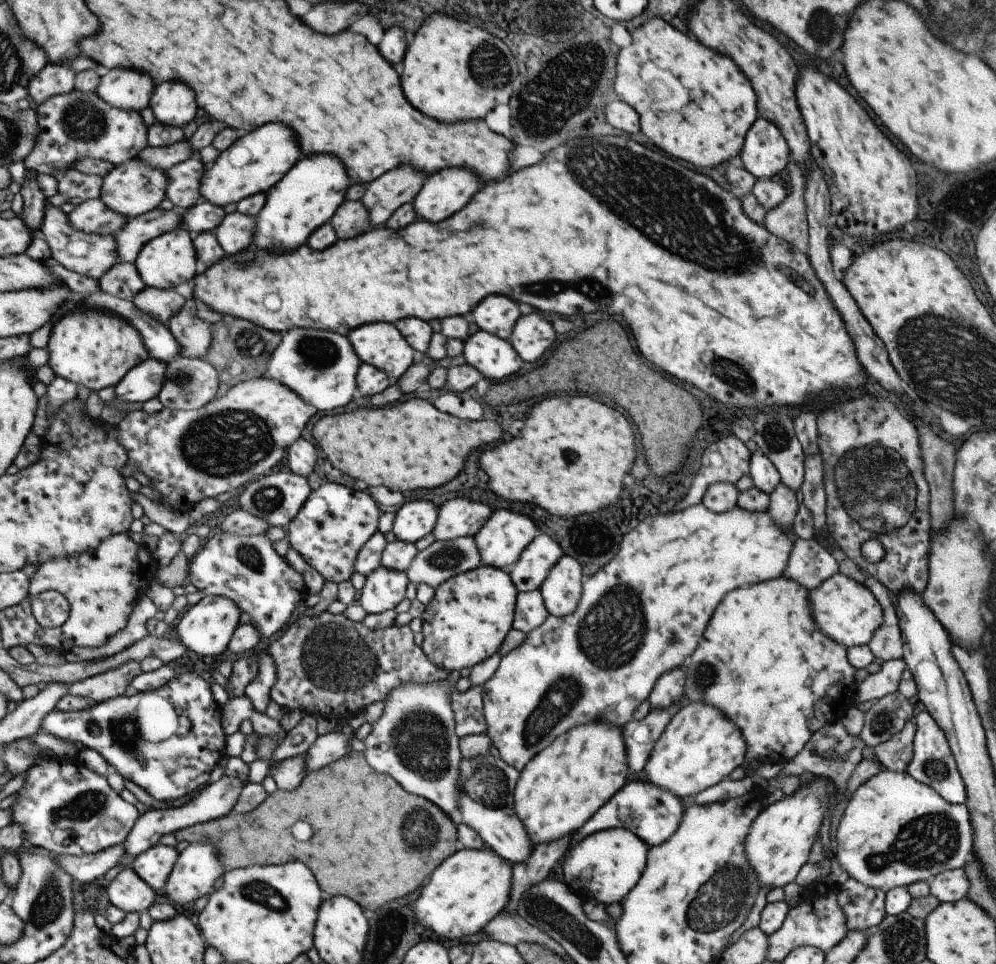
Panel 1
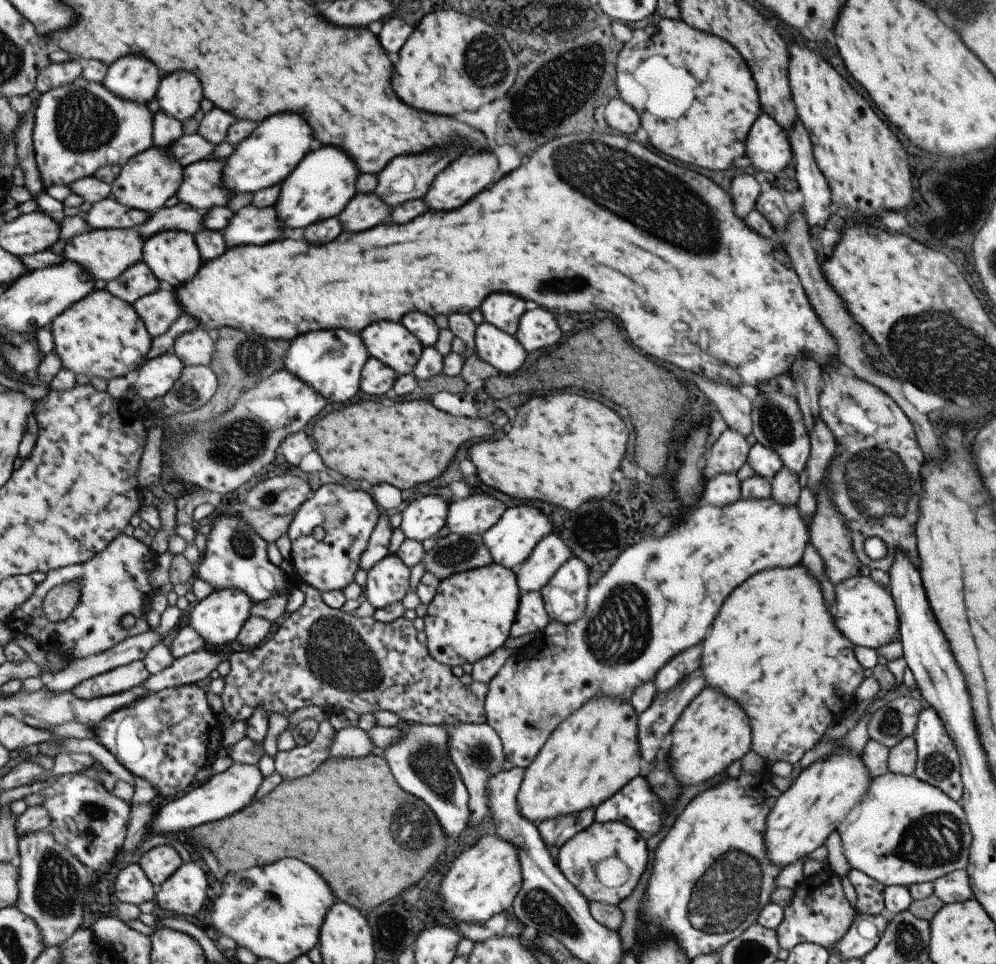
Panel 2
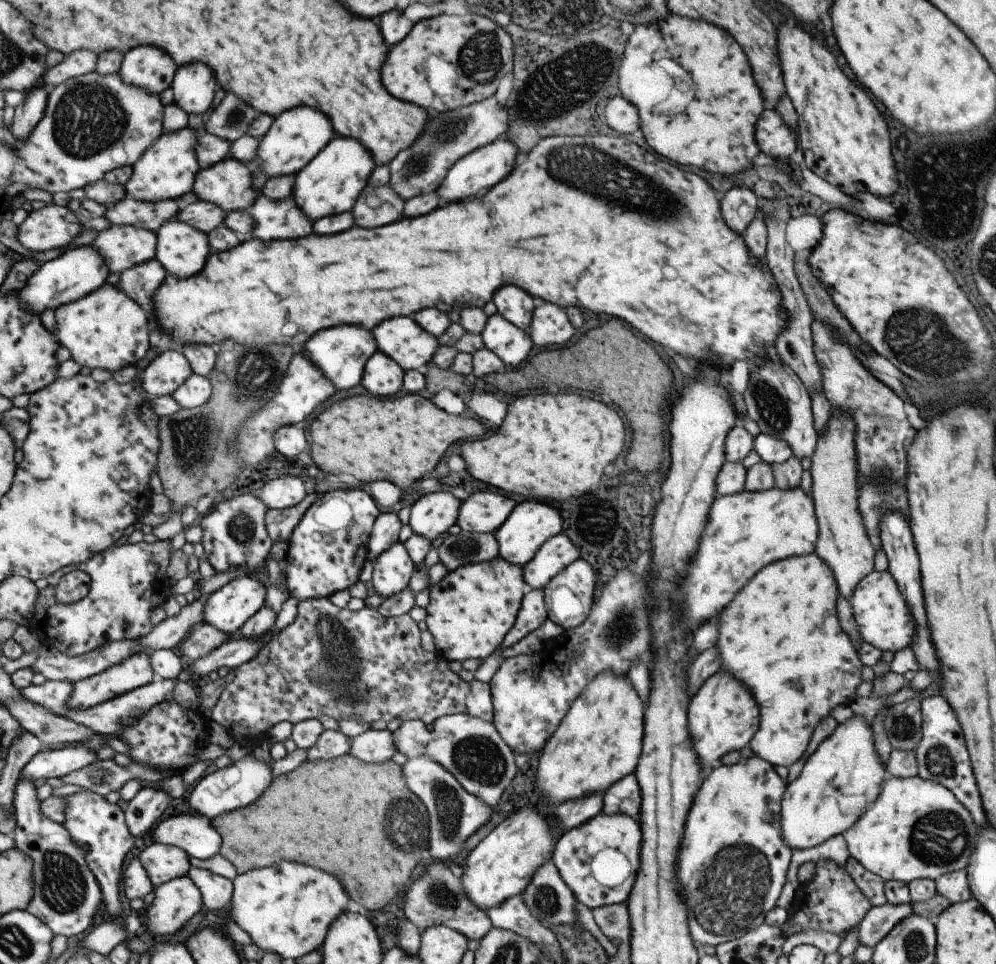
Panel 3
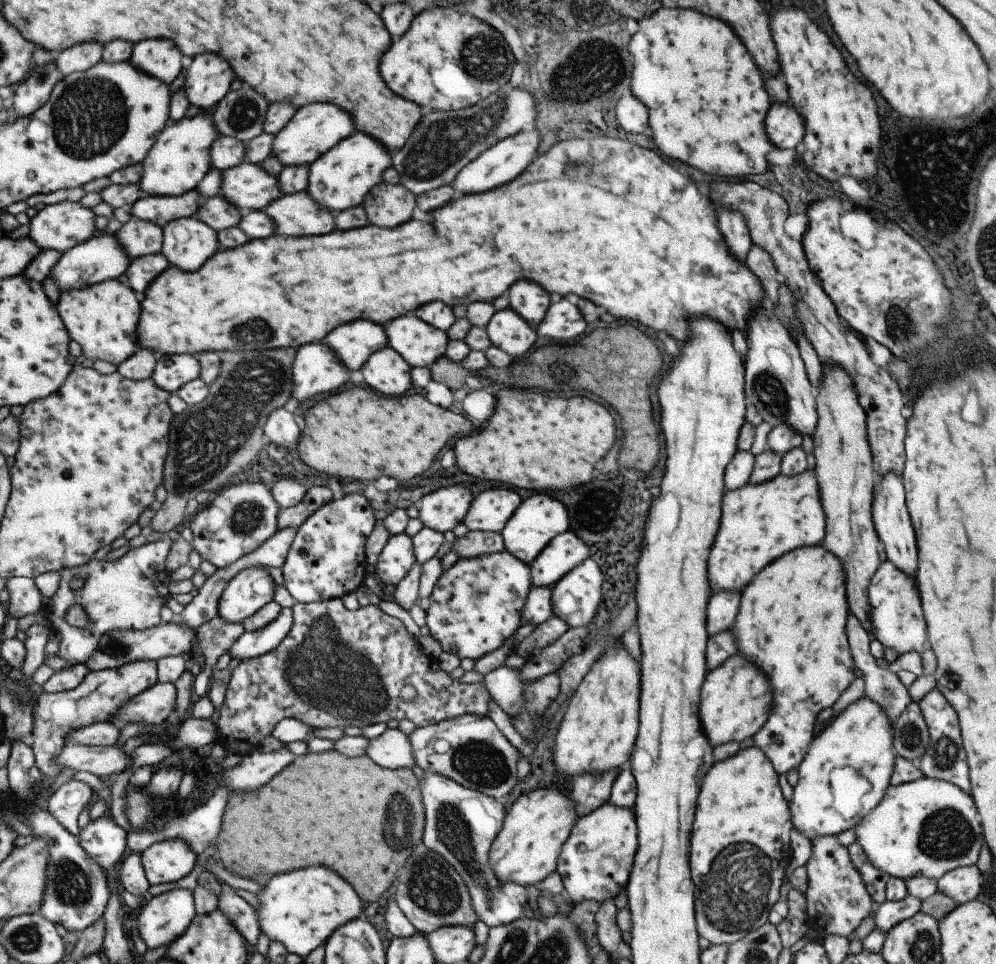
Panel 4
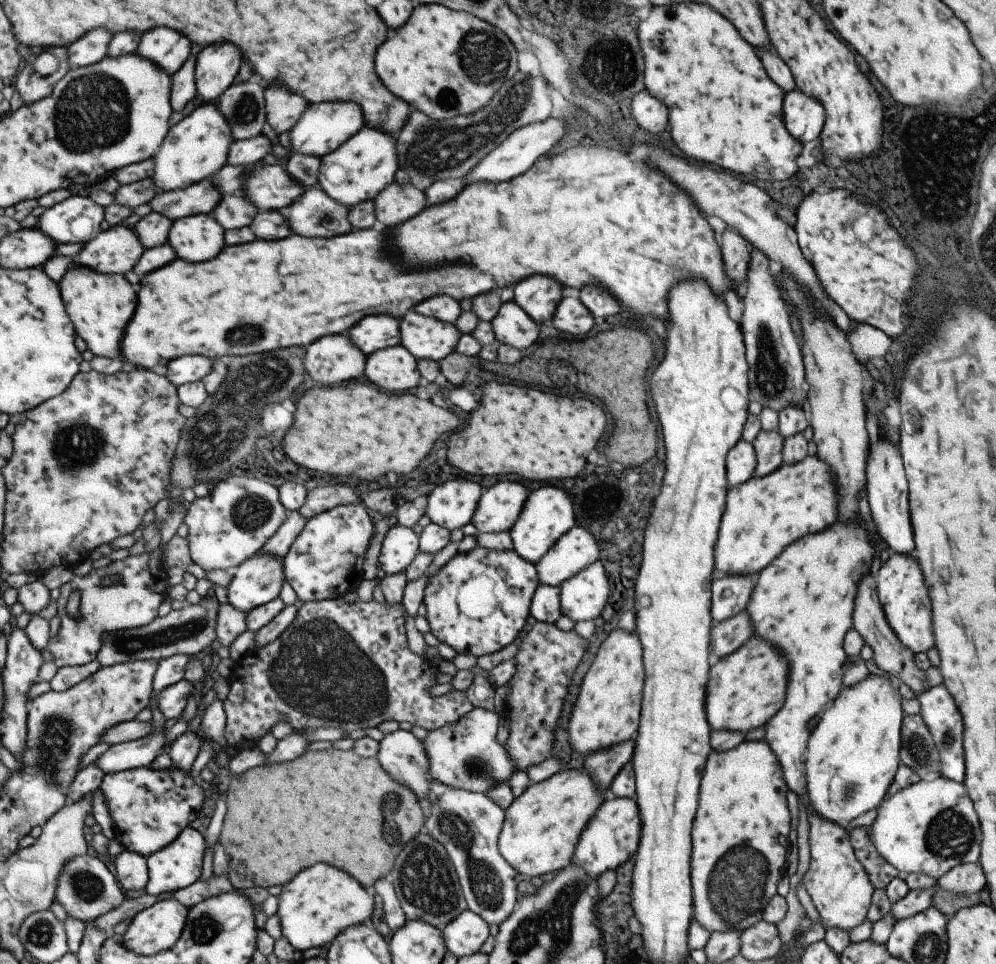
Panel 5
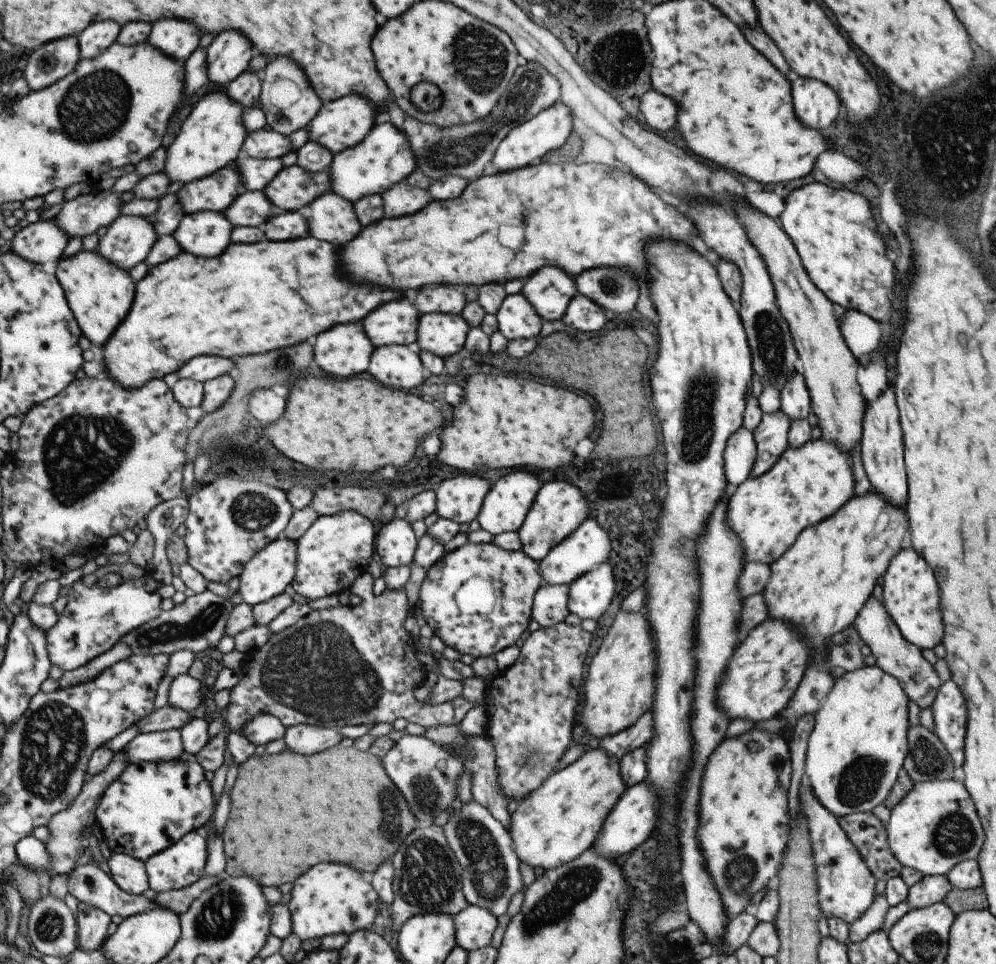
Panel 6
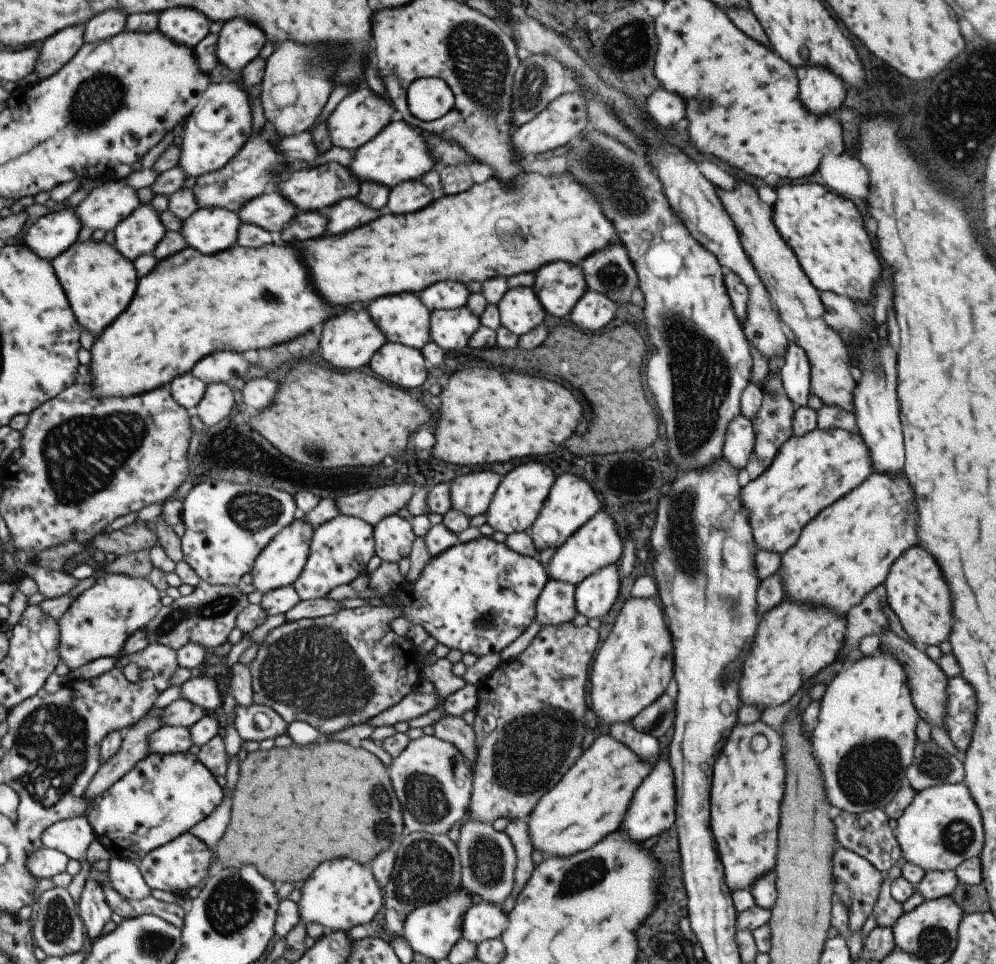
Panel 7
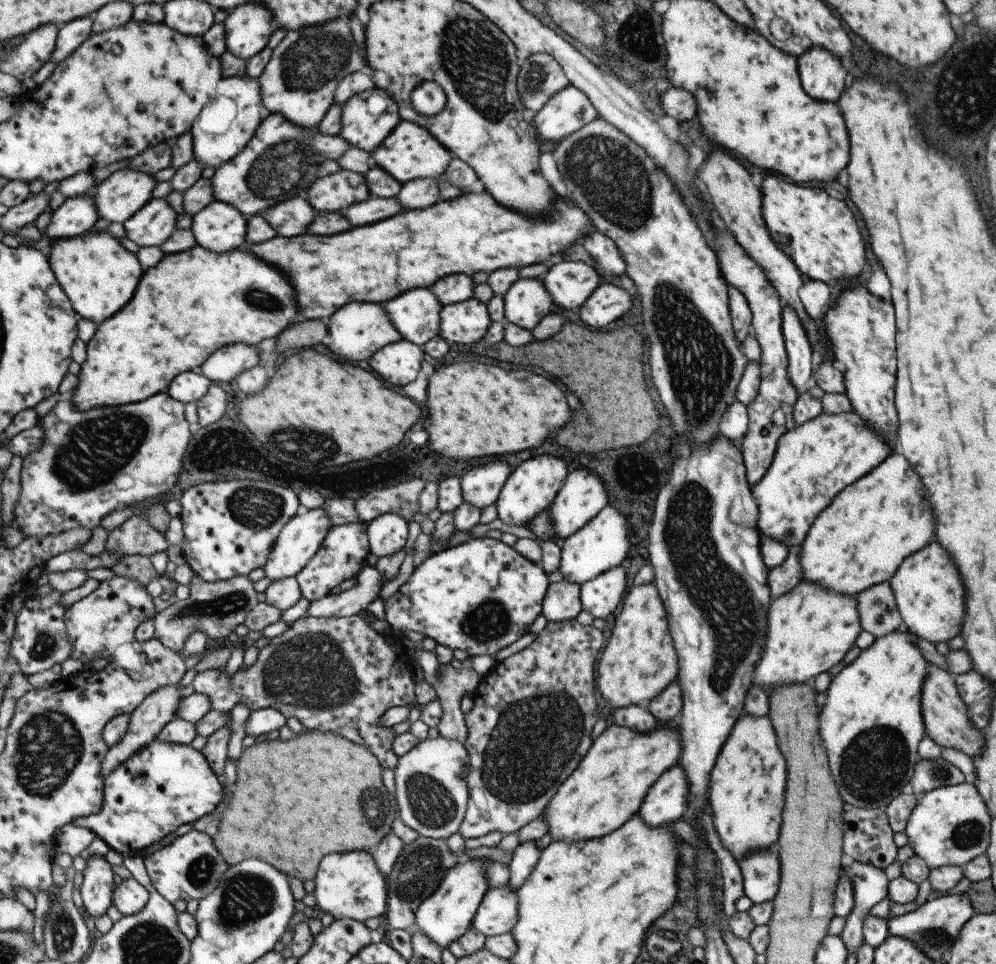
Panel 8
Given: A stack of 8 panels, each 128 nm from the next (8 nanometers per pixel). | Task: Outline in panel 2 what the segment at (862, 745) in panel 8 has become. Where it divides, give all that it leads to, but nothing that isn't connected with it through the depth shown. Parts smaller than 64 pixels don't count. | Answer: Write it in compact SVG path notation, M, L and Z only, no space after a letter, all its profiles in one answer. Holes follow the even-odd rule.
M839 745L826 757L815 759L807 765L773 803L766 816L764 845L767 858L783 869L784 866L807 856L824 844L830 832L844 824L854 808L862 801L872 781L864 767L861 754L856 755Z

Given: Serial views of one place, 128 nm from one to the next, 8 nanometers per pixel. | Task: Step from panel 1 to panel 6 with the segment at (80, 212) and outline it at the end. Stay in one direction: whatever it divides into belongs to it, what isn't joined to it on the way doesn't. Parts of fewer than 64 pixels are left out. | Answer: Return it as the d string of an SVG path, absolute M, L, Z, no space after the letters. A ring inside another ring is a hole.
M230 162L209 176L183 184L176 195L184 214L201 211L223 213L241 192L238 168L235 162Z

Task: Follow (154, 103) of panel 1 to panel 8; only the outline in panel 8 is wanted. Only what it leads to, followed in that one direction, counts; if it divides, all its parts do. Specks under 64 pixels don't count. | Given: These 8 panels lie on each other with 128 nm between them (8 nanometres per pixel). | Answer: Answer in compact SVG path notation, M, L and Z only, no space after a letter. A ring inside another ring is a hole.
M257 3L232 8L223 24L226 50L244 60L265 47L271 33L278 28L271 11Z

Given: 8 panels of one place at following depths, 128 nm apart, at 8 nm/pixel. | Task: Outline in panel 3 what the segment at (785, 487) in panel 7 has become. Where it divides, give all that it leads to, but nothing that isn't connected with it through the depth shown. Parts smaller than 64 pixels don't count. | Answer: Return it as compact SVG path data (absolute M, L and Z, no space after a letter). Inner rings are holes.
M773 486L757 492L743 489L731 496L718 495L714 500L697 554L681 584L685 604L681 620L687 628L719 614L755 570L781 558L813 553L817 540L814 504L800 487L783 490Z

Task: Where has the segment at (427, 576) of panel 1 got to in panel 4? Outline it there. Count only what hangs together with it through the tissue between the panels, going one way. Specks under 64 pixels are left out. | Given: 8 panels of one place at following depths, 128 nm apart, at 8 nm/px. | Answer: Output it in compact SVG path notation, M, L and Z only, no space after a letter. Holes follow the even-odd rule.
M468 531L462 538L456 538L441 559L441 569L446 570L459 558L469 558L504 550L504 542L500 532Z

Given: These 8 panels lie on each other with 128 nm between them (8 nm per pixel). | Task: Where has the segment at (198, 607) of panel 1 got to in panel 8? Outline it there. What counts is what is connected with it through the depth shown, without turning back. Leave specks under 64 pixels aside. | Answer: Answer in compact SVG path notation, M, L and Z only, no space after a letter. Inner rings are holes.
M321 506L316 509L306 509L296 512L284 525L263 566L264 576L274 581L285 577L295 576L302 566L317 552L327 531L332 527L325 509Z

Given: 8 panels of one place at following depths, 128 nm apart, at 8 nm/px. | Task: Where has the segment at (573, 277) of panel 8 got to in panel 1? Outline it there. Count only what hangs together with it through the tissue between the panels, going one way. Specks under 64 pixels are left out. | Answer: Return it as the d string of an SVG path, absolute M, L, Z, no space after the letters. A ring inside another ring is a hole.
M487 296L471 312L471 321L478 329L505 340L509 340L513 323L521 316L517 304L505 296Z

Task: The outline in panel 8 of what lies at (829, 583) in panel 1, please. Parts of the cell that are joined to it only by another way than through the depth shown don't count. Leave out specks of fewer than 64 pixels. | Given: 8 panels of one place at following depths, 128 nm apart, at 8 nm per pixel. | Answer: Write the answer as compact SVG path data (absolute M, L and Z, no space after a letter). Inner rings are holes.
M937 542L927 544L925 548L903 560L888 581L902 626L909 633L931 644L947 642L955 634L959 634L965 612L963 604L965 590L955 570L955 564Z

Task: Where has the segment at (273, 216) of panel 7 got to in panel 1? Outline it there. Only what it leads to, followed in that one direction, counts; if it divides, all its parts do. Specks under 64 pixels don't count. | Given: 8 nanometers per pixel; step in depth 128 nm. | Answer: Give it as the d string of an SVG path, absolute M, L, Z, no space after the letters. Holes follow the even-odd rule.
M157 207L145 214L130 218L113 235L118 262L133 263L139 249L153 237L175 230L185 210L161 210Z

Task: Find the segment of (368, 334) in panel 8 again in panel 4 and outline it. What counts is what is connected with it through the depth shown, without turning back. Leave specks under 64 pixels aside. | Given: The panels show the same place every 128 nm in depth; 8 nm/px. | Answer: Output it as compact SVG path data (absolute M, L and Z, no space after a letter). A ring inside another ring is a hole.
M323 342L307 343L297 348L292 364L290 407L315 394L337 392L349 378L350 370Z

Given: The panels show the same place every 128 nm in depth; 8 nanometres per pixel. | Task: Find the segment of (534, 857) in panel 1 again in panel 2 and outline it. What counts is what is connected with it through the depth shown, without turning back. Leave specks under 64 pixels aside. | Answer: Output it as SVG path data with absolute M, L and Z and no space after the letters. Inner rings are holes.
M589 807L579 812L548 818L535 824L536 829L545 846L550 844L559 848L566 840L594 821L594 810L595 808Z

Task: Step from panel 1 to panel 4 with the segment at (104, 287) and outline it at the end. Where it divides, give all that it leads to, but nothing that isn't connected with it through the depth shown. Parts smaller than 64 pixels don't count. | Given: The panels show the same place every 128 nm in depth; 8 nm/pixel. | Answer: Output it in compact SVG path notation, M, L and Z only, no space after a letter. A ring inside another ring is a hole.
M161 250L155 254L134 258L126 268L127 282L137 296L142 296L147 285L169 265Z

